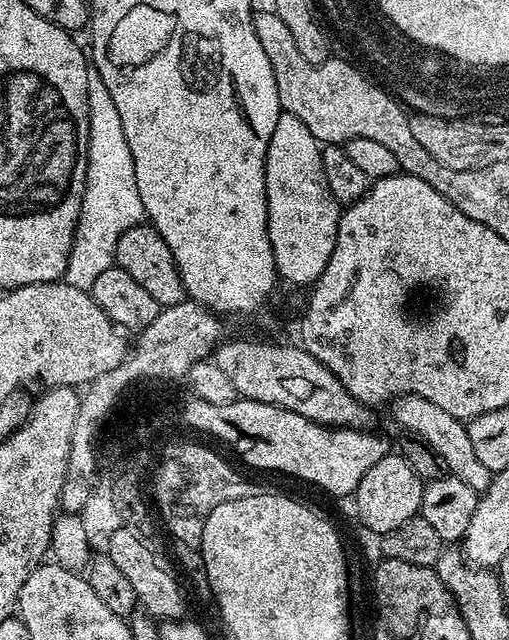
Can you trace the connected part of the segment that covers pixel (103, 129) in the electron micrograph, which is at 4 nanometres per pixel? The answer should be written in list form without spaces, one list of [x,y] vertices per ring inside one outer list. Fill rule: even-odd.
[[[93,65],[88,66],[88,129],[86,188],[64,281],[76,289],[90,292],[92,285],[96,285],[96,277],[100,277],[104,269],[115,266],[114,254],[120,237],[146,219],[144,201],[140,201],[140,189],[136,189],[132,149],[128,149],[128,140],[124,138],[120,113],[112,101],[112,93],[108,93],[108,85],[104,85]]]

